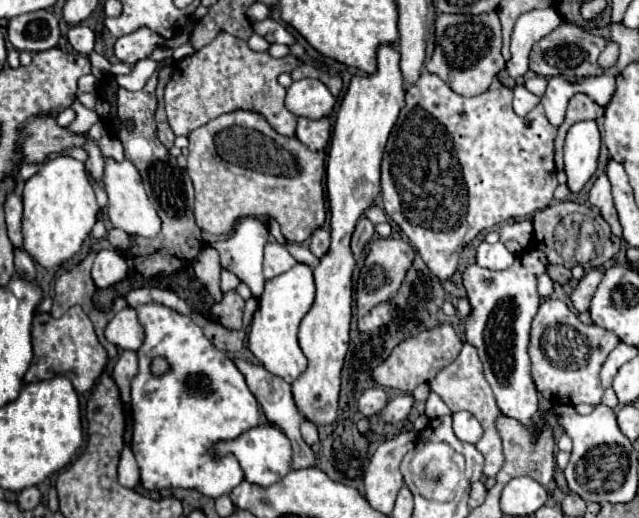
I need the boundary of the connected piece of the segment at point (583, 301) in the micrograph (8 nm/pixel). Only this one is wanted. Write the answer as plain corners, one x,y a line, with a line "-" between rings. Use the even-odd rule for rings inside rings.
589,268
585,272
585,276
579,280
579,284
575,286
575,290
571,292
571,300
573,300
573,306
579,310
579,312
585,312
589,310
589,302
591,302
591,296
599,284
599,280
603,278
603,272
601,268

